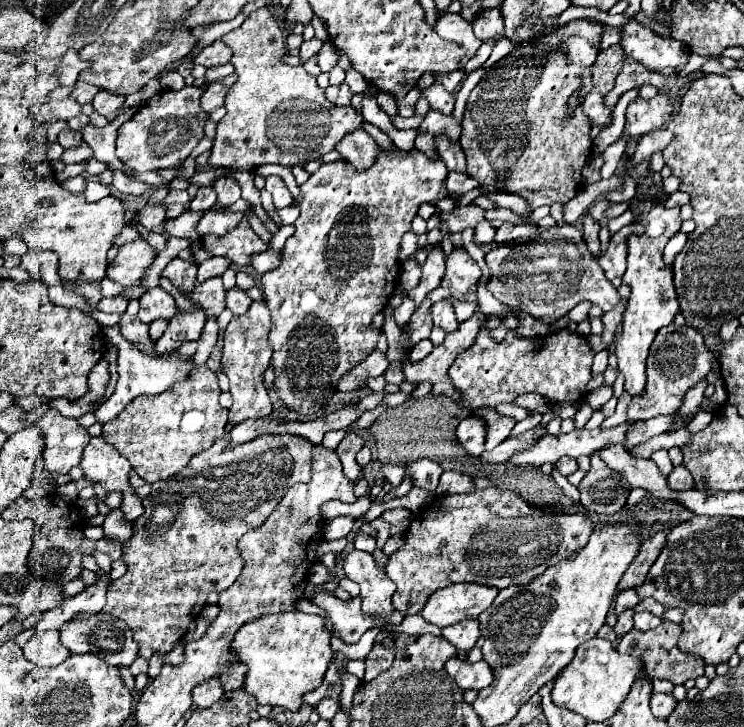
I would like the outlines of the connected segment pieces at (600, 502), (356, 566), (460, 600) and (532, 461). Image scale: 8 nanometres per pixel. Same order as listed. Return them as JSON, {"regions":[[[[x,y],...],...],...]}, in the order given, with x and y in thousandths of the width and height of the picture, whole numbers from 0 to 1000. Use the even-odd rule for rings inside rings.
{"regions":[[[[796,626],[796,642],[777,667],[780,692],[804,708],[831,706],[841,695],[847,673],[841,659],[823,648],[806,626]]],[[[473,755],[468,761],[457,761],[457,769],[462,772],[462,791],[484,805],[487,838],[495,846],[516,846],[522,840],[530,840],[524,824],[532,813],[532,805],[513,783],[505,780],[497,761]]],[[[613,802],[608,807],[597,807],[575,824],[567,838],[567,849],[589,862],[602,862],[624,851],[640,851],[661,832],[669,813],[669,807],[645,802]]],[[[833,582],[823,590],[780,590],[769,596],[753,596],[753,598],[731,598],[710,626],[694,626],[694,631],[685,631],[683,640],[731,640],[731,637],[747,637],[753,629],[763,626],[777,631],[780,626],[796,626],[806,618],[815,618],[820,612],[836,612],[844,623],[849,623],[852,615],[841,615],[841,596],[847,590],[847,582]]]]}

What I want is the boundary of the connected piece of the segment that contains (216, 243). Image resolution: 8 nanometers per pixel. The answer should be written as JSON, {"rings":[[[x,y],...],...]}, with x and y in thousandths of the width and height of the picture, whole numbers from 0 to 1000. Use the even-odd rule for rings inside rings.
{"rings":[[[331,298],[320,307],[320,312],[315,312],[312,318],[306,318],[298,326],[274,323],[272,326],[272,340],[277,345],[285,345],[288,351],[306,354],[315,365],[323,365],[323,367],[336,365],[339,351],[352,348],[352,345],[360,343],[355,337],[355,331],[333,309]]]}

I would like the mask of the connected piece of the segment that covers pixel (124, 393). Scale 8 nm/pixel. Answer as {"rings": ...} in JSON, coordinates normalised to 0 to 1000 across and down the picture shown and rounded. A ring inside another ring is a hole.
{"rings":[[[159,447],[145,450],[142,464],[145,464],[145,469],[159,480],[159,516],[161,516],[161,519],[159,519],[153,543],[151,543],[145,552],[140,552],[137,557],[132,557],[132,560],[126,563],[126,574],[129,574],[129,579],[137,582],[137,585],[140,585],[140,582],[148,582],[151,576],[156,576],[156,574],[167,565],[167,560],[169,560],[175,552],[180,552],[183,546],[188,546],[188,543],[215,543],[218,538],[223,538],[223,535],[231,532],[234,527],[245,524],[245,521],[253,516],[255,505],[258,505],[258,494],[245,497],[245,494],[242,494],[242,486],[226,488],[228,494],[207,494],[207,488],[188,488],[188,483],[183,483],[183,477],[175,475],[175,472],[164,464]]]}

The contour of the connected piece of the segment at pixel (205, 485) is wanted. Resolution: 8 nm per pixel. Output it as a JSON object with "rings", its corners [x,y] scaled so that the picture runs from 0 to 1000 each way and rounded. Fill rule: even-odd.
{"rings":[[[309,596],[290,604],[282,618],[261,626],[253,642],[231,659],[204,664],[202,681],[191,689],[194,708],[177,719],[180,736],[164,747],[164,769],[172,777],[172,785],[145,807],[140,843],[172,857],[180,882],[185,884],[185,901],[194,906],[202,906],[207,898],[220,904],[234,893],[234,887],[253,871],[253,857],[269,846],[280,816],[306,810],[323,791],[328,777],[320,761],[323,739],[336,728],[349,725],[395,664],[417,659],[419,612],[406,601],[352,598],[312,618],[306,618],[306,609]]]}

